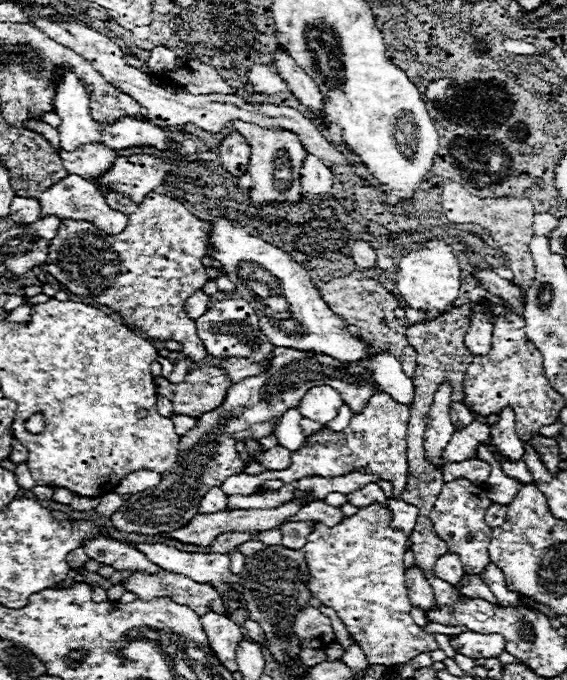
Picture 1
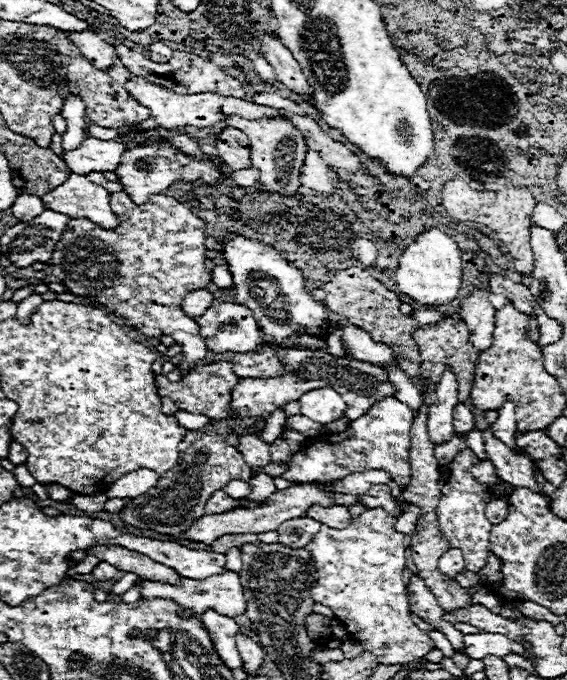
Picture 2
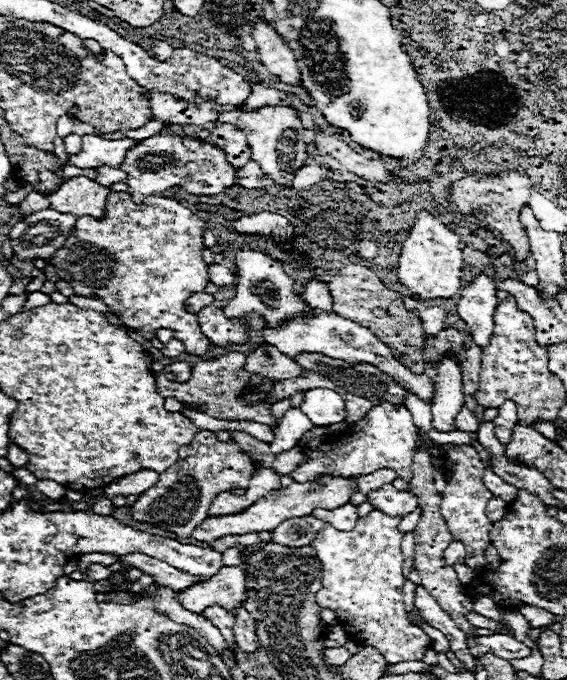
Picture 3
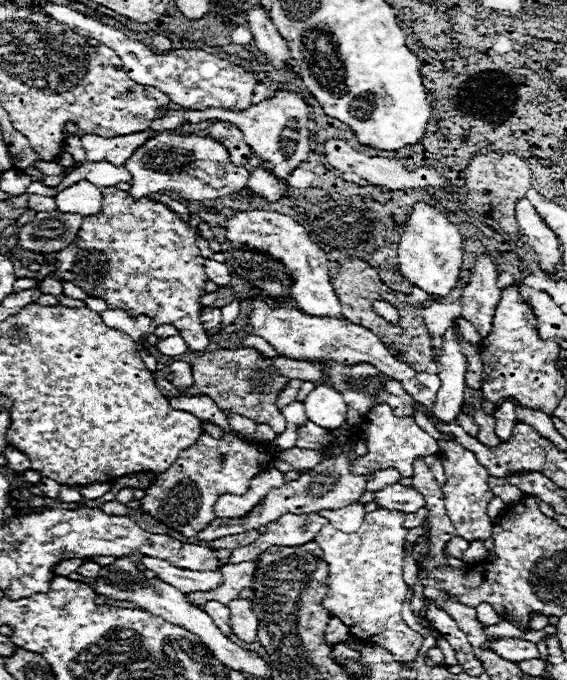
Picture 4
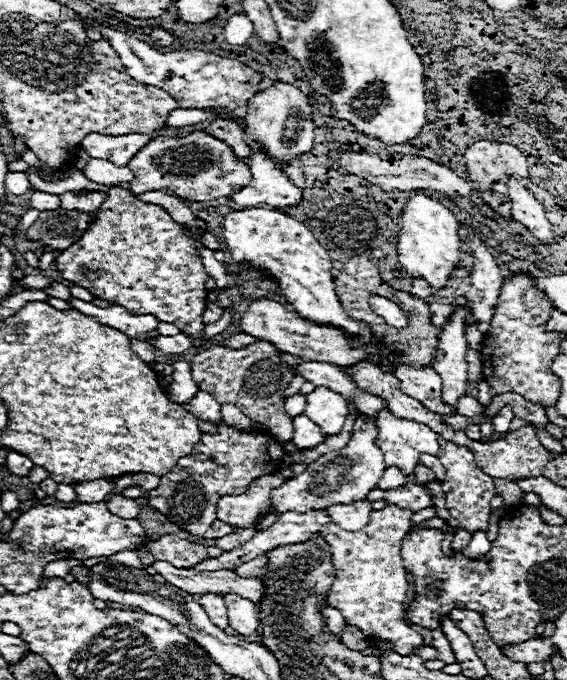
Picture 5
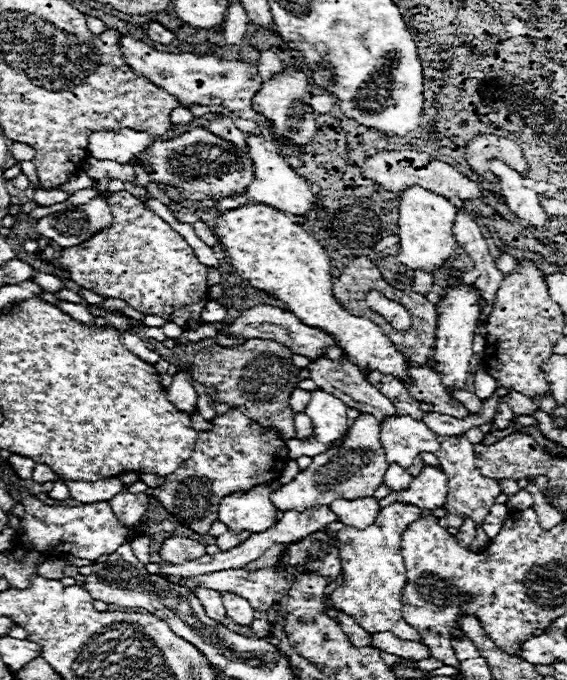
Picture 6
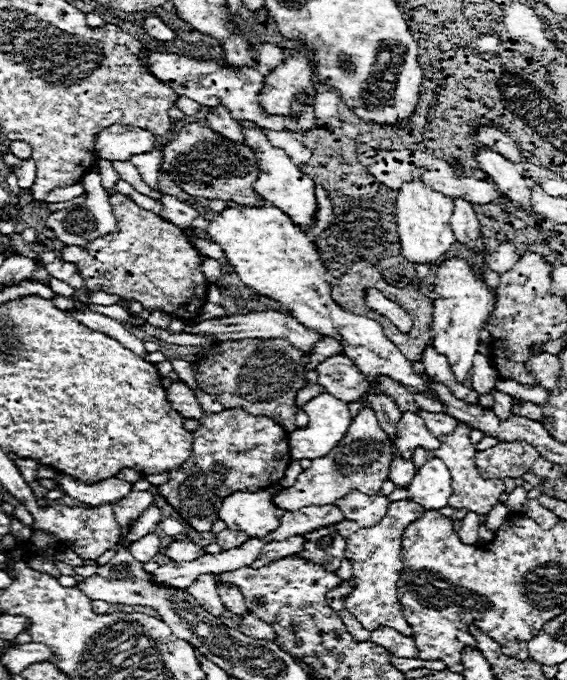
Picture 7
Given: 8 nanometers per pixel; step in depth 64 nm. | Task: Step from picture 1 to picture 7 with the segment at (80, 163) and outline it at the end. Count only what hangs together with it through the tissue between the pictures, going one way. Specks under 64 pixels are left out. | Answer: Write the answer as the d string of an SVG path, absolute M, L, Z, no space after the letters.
M114 124L98 134L96 150L100 160L128 160L132 154L144 154L154 148L154 134L134 126Z

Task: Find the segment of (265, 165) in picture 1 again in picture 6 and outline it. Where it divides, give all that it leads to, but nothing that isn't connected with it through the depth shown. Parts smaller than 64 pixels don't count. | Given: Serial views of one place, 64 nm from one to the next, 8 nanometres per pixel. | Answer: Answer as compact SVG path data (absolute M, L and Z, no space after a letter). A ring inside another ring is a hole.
M290 66L278 74L274 74L270 80L266 80L260 88L260 92L254 96L254 108L262 112L268 120L274 122L274 132L280 138L286 138L292 146L306 146L310 138L316 134L316 120L312 116L312 106L306 104L310 98L310 84L304 70ZM182 106L174 108L174 110L172 110L172 114L170 114L172 124L188 124L192 118L194 118L194 116L192 116L186 108L182 108Z

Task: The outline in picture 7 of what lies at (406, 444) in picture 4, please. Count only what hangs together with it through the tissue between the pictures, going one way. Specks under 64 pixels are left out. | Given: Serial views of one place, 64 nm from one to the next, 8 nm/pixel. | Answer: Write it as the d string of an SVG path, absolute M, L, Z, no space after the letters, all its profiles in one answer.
M404 412L396 428L400 432L392 438L394 454L410 458L416 446L422 446L424 450L436 450L436 448L440 448L440 440L434 438L426 430L424 420L418 414L414 414L414 412Z

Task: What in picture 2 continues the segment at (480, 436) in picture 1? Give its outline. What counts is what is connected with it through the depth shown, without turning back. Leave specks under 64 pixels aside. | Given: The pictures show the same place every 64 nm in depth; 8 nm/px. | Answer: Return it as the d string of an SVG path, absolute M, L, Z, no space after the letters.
M454 436L454 438L448 440L446 444L436 446L436 448L434 448L434 456L436 456L436 460L438 460L440 466L448 466L448 462L452 462L452 458L454 458L460 450L464 450L464 448L466 448L466 442L464 442L462 438Z

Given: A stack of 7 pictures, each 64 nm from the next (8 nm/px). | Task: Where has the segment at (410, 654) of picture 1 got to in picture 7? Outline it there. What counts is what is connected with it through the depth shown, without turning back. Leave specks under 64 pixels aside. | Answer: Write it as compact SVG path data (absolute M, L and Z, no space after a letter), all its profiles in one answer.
M398 500L398 502L390 504L390 510L376 526L362 528L356 522L348 522L348 520L336 524L336 528L340 530L340 536L344 536L344 540L346 540L344 558L348 558L352 562L352 574L358 580L354 592L346 598L348 612L352 612L366 630L376 630L378 626L390 626L390 628L402 632L404 636L412 634L410 624L406 624L406 620L400 612L400 604L396 598L396 582L404 568L404 564L400 560L402 534L404 534L406 526L410 522L418 520L424 512L426 510L420 508L420 504L416 504L412 500Z

